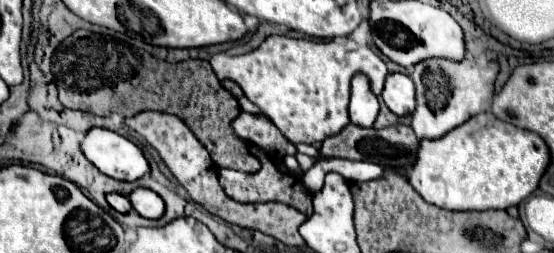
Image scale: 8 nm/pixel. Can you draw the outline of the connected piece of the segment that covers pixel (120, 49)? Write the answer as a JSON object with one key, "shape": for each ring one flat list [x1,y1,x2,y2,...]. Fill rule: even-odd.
{"shape":[[96,27,94,31,74,31,56,47,52,55,52,73,58,87,58,99,68,109,94,115,120,113,124,117,132,117,146,109,172,113,192,129,218,167,230,167,242,173,260,171,258,159,250,155,246,143,230,129,230,121,240,113,238,99,220,85,216,73,212,73,212,65,204,59,166,63,144,49,122,43,116,31],[126,65,132,65,132,73,124,73]]}

